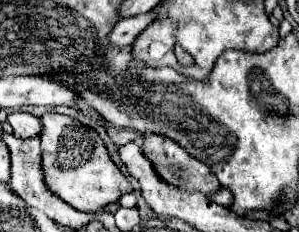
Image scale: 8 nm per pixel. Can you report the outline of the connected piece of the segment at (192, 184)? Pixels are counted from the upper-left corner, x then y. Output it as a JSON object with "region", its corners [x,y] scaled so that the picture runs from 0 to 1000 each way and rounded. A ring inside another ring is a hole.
{"region":[[[495,578],[475,647],[488,681],[515,698],[528,759],[542,759],[575,802],[595,802],[609,819],[662,819],[676,836],[736,810],[736,784],[676,698],[642,681],[595,612],[555,586]]]}

